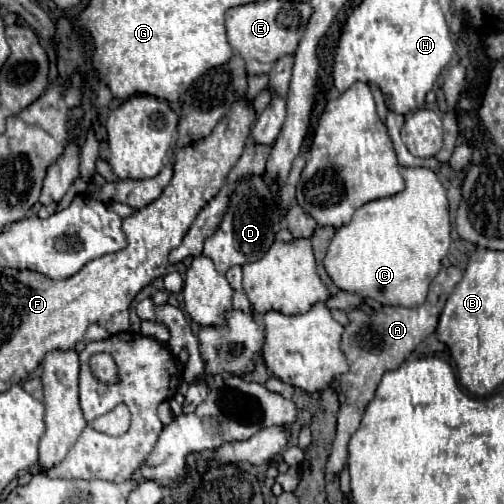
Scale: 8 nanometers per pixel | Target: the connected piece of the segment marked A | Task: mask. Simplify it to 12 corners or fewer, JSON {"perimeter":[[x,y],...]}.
{"perimeter":[[444,267],[418,309],[348,311],[340,349],[346,403],[338,413],[328,481],[384,371],[436,331],[460,267]]}

